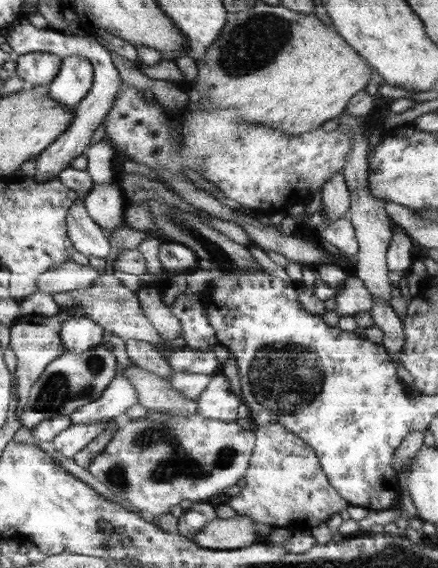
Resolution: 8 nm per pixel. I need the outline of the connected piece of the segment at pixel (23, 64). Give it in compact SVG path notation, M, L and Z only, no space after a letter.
M27 53L17 57L17 72L27 86L50 85L58 77L62 60L51 53Z

